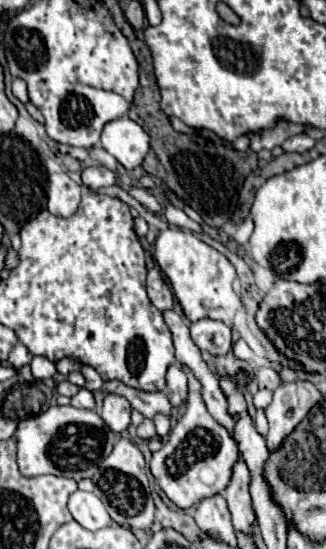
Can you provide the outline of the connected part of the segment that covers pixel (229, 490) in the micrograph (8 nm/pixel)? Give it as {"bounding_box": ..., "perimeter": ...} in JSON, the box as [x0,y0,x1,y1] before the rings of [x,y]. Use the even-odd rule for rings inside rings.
{"bounding_box":[222,453,256,533],"perimeter":[[[240,453],[238,461],[232,467],[230,483],[222,491],[222,497],[228,501],[228,509],[232,513],[234,529],[244,531],[244,533],[252,531],[252,523],[256,519],[254,511],[252,511],[248,483],[250,483],[250,471],[242,459],[242,453]]]}

